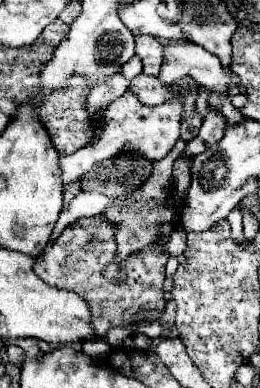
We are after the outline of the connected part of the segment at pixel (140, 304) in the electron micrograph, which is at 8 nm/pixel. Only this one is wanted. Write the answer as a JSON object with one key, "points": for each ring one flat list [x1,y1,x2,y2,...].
{"points":[[104,219,104,231,102,225,94,227,82,227,82,225,70,225,62,231,52,248,37,259,33,270,42,281,78,293,92,311,92,327,94,331,104,337,108,329,112,327,128,327,132,323,142,321,158,321,164,307,164,267,168,261,168,251,160,243,146,247,126,261,126,281,120,285,114,285,102,277,102,269,114,261,116,253,116,241,114,241,116,225]]}

